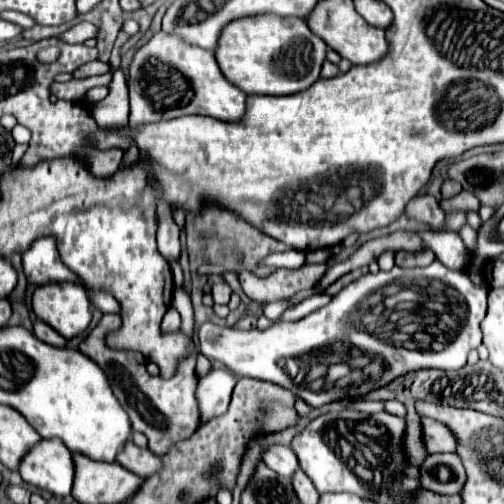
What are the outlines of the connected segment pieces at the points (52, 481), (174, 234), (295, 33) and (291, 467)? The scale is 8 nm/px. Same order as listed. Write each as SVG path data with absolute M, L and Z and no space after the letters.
M52 437L42 439L20 461L20 477L56 497L68 497L72 493L74 481L74 461L68 447Z
M158 205L158 251L166 261L178 261L182 253L180 229L172 219L172 211L166 205Z
M260 13L224 25L214 55L224 77L246 95L290 95L308 89L320 77L326 49L304 19Z
M272 445L272 447L264 449L262 461L264 461L272 471L276 471L278 475L284 475L284 477L292 477L292 473L298 469L296 455L294 455L292 449L286 447L286 445Z

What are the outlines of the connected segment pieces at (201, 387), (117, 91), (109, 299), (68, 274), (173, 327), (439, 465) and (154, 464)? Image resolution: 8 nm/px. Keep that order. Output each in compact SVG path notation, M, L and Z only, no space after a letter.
M214 369L206 377L200 377L196 399L200 409L200 427L212 417L224 415L228 411L230 395L236 385L236 379L224 369Z
M121 69L112 73L110 93L104 101L90 107L90 115L100 127L124 127L128 123L128 89L126 76Z
M98 293L98 295L90 297L90 299L92 299L94 307L98 307L103 314L113 313L118 315L122 311L120 305L114 301L114 297L108 295L108 293Z
M42 237L22 255L24 275L30 285L42 285L44 281L78 281L78 277L62 265L56 241Z
M170 307L162 321L162 333L174 333L174 331L180 331L180 313L174 307Z
M454 453L428 455L420 463L420 485L440 495L454 495L464 485L466 473L462 461Z
M126 441L122 451L116 455L116 461L126 467L128 471L140 475L140 477L148 477L152 473L156 473L156 469L160 469L160 457L156 457L154 453L150 453L148 449L140 449L134 443Z

